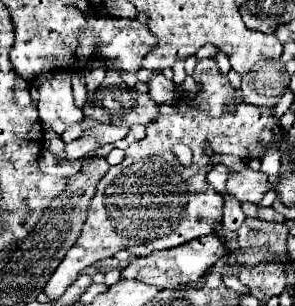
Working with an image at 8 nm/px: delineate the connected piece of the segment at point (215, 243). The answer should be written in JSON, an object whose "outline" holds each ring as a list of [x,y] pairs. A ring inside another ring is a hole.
{"outline":[[[206,235],[202,239],[192,239],[190,243],[184,243],[182,247],[172,247],[172,249],[164,249],[164,251],[154,251],[146,257],[136,257],[130,261],[130,265],[122,271],[122,279],[136,279],[148,285],[156,285],[160,289],[172,287],[176,289],[182,283],[188,281],[196,281],[200,279],[206,269],[210,269],[218,257],[222,257],[226,253],[226,245],[220,239],[220,235]]]}

